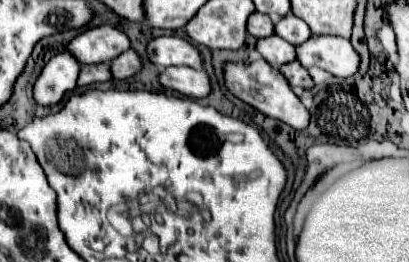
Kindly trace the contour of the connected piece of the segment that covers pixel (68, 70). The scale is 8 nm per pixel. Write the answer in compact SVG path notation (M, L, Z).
M67 50L53 56L41 70L37 84L33 84L33 96L37 104L43 108L59 104L65 92L75 88L77 74L79 74L79 64Z

